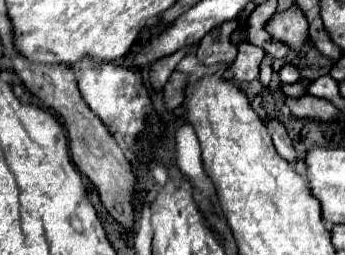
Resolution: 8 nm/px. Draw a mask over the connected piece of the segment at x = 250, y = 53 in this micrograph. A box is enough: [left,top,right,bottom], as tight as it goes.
[223,40,265,82]

